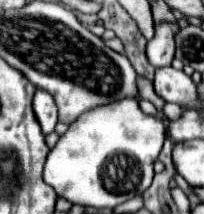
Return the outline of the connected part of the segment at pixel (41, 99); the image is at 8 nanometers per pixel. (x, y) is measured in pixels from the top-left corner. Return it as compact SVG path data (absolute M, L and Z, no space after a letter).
M36 90L36 96L34 96L34 114L36 114L36 118L38 118L44 134L54 132L54 126L58 122L58 110L56 110L54 98L48 92Z

